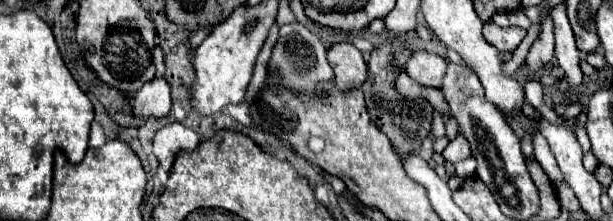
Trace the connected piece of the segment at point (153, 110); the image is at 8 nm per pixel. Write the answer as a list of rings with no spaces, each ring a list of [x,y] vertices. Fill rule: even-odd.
[[[155,78],[135,94],[131,114],[139,120],[165,118],[171,110],[171,86],[163,78]]]

